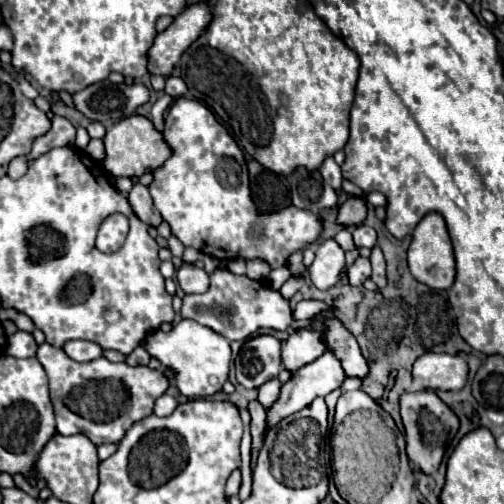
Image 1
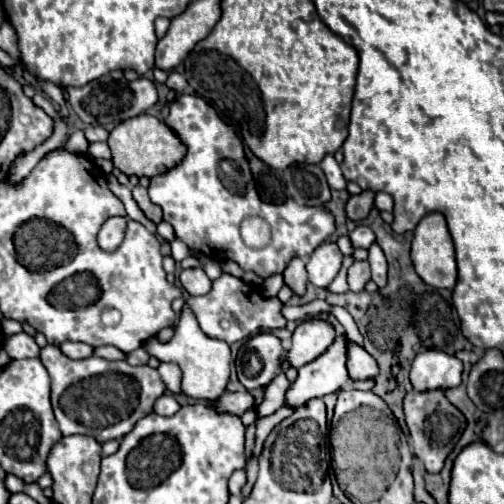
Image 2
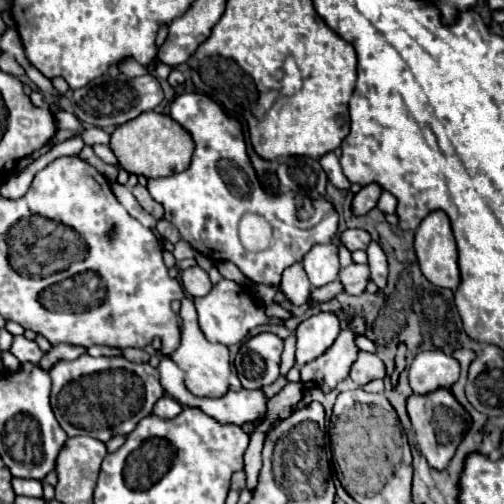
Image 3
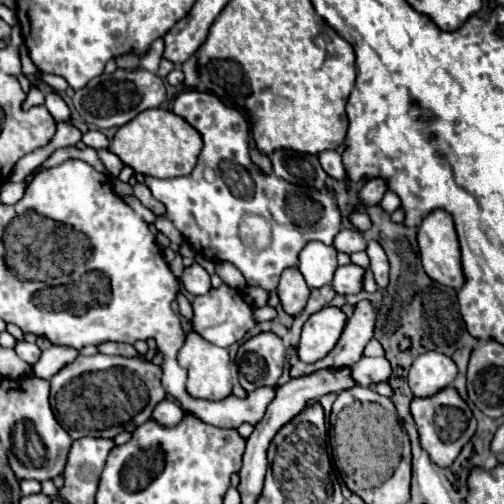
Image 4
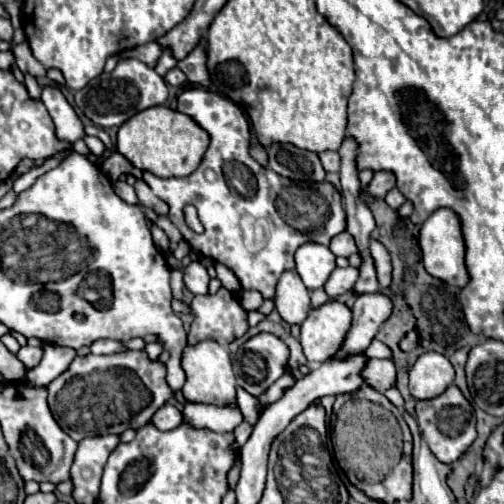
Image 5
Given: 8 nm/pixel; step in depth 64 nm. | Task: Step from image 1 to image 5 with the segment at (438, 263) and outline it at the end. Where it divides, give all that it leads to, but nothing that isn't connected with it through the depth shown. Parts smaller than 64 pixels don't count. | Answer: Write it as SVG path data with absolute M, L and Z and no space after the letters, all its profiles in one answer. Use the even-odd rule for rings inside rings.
M440 208L428 216L428 220L422 224L422 230L420 230L420 248L422 248L422 262L434 278L440 278L446 284L460 286L460 288L464 288L470 282L466 262L464 262L466 244L464 244L464 236L462 236L460 218L454 210Z

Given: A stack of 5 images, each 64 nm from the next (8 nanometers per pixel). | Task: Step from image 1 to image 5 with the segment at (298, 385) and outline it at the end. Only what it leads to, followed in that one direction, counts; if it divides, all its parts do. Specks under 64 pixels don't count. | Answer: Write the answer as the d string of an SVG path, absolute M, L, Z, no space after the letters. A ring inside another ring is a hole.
M382 292L362 294L356 298L352 306L352 328L344 340L344 348L340 352L360 352L360 348L368 348L378 328L392 314L392 300Z

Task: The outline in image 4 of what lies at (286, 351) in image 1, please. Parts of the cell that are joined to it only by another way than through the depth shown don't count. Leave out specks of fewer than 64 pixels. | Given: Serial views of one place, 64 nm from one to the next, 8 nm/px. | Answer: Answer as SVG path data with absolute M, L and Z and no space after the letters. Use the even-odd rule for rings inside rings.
M326 306L318 312L314 312L302 328L300 344L298 344L298 356L306 364L314 364L322 360L340 340L340 334L346 326L348 318L342 312L342 308Z

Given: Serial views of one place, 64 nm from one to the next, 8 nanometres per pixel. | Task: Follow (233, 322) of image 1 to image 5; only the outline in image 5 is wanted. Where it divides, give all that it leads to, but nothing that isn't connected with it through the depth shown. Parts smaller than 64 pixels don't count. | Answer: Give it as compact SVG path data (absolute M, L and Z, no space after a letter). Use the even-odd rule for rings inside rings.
M220 288L214 296L194 296L192 312L194 322L188 332L188 346L196 346L206 338L230 344L248 330L246 312L238 298L226 288Z

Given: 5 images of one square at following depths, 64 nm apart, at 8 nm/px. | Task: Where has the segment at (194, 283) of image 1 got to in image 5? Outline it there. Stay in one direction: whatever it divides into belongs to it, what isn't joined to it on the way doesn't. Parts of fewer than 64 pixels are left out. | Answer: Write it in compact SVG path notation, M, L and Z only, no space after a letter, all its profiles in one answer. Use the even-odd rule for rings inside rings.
M192 262L184 268L184 284L192 294L206 294L208 282L210 282L210 276L200 262Z

